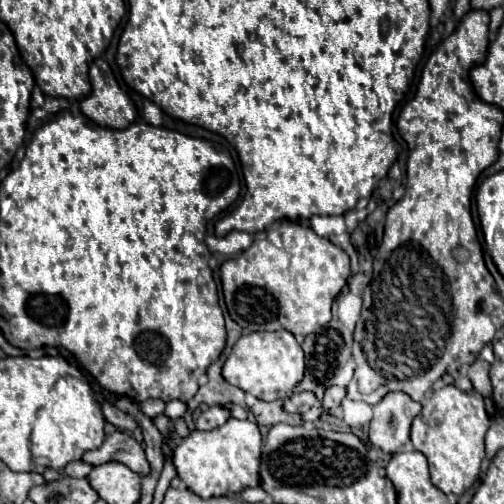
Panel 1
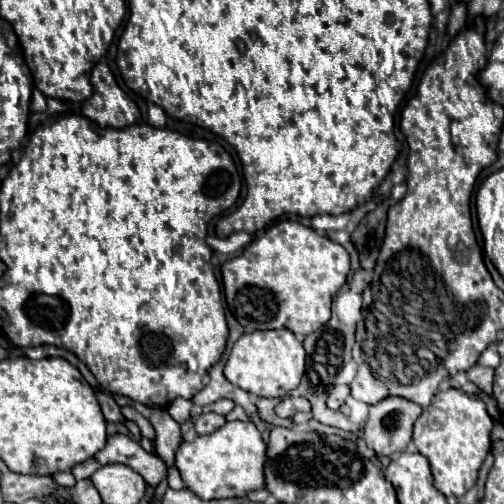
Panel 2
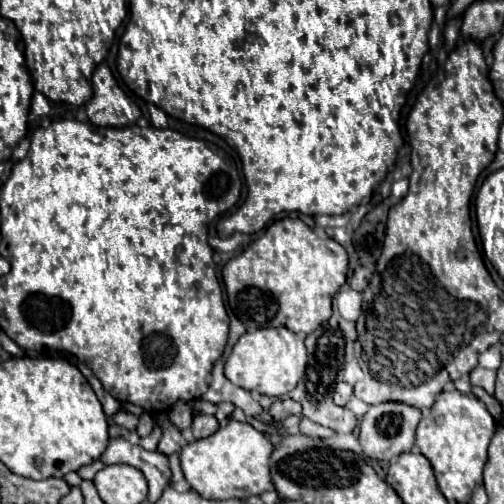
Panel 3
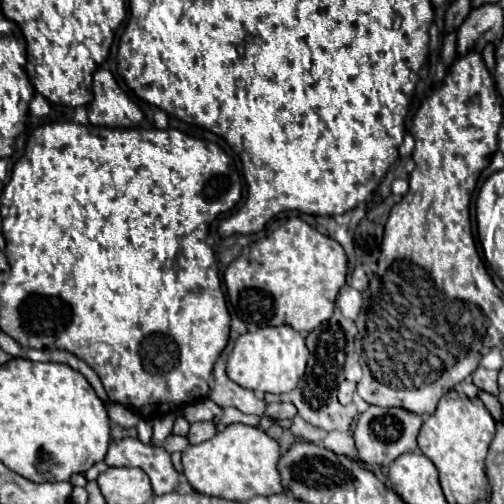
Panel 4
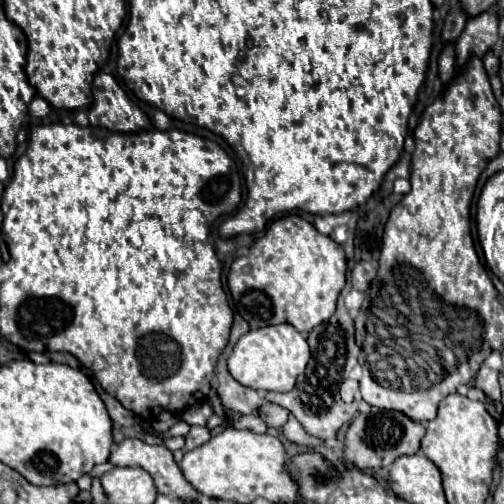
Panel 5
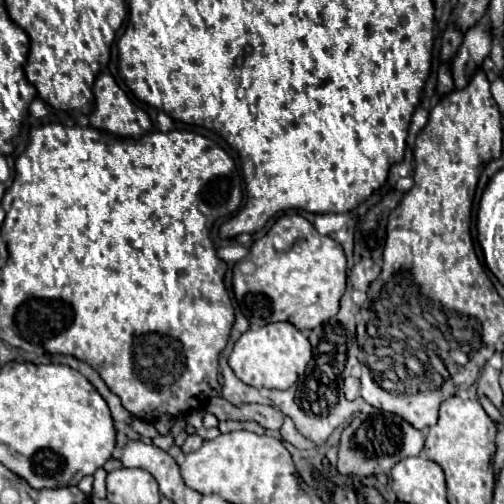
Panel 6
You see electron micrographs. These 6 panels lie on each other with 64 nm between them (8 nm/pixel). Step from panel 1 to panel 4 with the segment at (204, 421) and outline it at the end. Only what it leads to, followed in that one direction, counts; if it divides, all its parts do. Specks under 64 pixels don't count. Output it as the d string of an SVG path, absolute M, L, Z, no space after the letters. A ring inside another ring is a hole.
M194 422L190 426L188 440L190 440L190 444L200 444L200 442L212 438L214 434L216 434L216 424L214 422Z

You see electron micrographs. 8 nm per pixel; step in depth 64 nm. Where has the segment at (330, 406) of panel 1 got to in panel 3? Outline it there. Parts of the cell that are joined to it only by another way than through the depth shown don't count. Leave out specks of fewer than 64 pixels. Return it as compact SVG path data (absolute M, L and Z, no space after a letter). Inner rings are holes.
M346 382L336 384L336 388L334 388L334 396L332 396L336 406L346 406L348 400L350 400L350 396L352 396L352 386L350 386L350 384L346 384Z

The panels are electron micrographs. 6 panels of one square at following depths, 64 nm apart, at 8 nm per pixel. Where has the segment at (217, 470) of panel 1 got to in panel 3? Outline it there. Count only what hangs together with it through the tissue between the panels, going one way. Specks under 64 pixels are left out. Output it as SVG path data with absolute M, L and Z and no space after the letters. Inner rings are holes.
M228 422L218 432L208 438L194 440L180 450L180 466L186 482L192 490L208 500L228 500L262 494L272 490L270 472L268 472L268 456L272 454L272 444L266 440L262 432L258 432L248 422Z

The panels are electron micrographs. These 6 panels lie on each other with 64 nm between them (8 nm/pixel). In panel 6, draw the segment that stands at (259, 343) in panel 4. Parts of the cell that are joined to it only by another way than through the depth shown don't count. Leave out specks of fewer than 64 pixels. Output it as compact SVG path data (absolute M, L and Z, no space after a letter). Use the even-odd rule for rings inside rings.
M276 322L276 324L266 324L258 330L244 332L234 344L228 364L234 370L234 374L248 386L288 390L298 380L298 374L306 368L310 358L312 358L312 346L308 338L290 322Z

